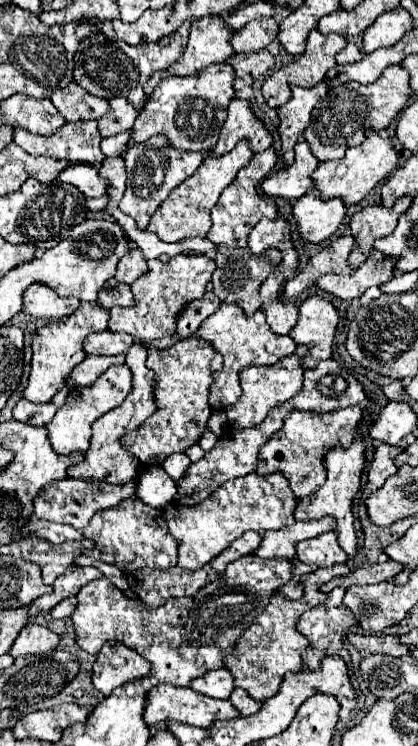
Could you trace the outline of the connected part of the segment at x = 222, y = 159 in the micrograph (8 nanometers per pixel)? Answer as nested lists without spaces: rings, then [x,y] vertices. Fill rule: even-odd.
[[[242,139],[230,153],[224,153],[220,157],[208,155],[202,165],[198,167],[198,171],[194,175],[190,175],[184,183],[180,183],[164,203],[160,203],[160,207],[156,209],[156,213],[152,215],[150,223],[148,223],[148,231],[160,235],[162,241],[180,241],[186,237],[206,237],[212,223],[210,223],[210,209],[216,205],[220,193],[234,181],[234,177],[238,175],[238,171],[242,167],[246,167],[246,163],[250,163],[254,151],[250,149],[250,141]]]

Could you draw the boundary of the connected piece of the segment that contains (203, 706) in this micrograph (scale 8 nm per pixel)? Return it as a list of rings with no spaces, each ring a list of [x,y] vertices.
[[[168,685],[154,687],[152,693],[148,693],[148,707],[144,709],[146,725],[178,721],[178,723],[196,725],[196,727],[202,727],[202,729],[208,729],[216,719],[236,719],[238,715],[240,715],[238,709],[230,701],[212,699],[212,697],[202,695],[202,693],[188,689],[188,687],[168,687]]]

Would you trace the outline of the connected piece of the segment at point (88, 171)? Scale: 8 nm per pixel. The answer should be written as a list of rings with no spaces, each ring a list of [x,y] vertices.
[[[72,163],[66,169],[62,169],[56,177],[62,183],[76,185],[84,195],[90,197],[104,197],[108,193],[108,179],[104,179],[98,173],[98,167],[88,163]]]

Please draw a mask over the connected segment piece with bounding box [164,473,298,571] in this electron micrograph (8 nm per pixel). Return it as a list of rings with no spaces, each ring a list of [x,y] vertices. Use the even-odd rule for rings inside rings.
[[[248,473],[244,477],[226,481],[198,505],[168,505],[164,509],[164,519],[170,535],[178,541],[178,565],[182,569],[196,571],[220,555],[246,531],[268,531],[292,525],[296,503],[298,501],[290,489],[290,483],[282,473],[264,477],[258,473]]]

